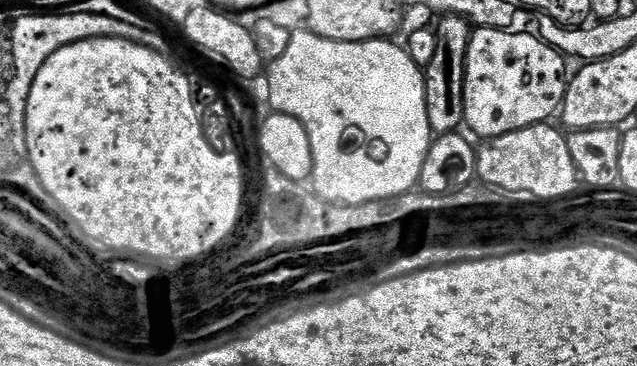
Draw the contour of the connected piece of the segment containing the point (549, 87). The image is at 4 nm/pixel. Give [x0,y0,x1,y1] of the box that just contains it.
[464,27,565,140]

